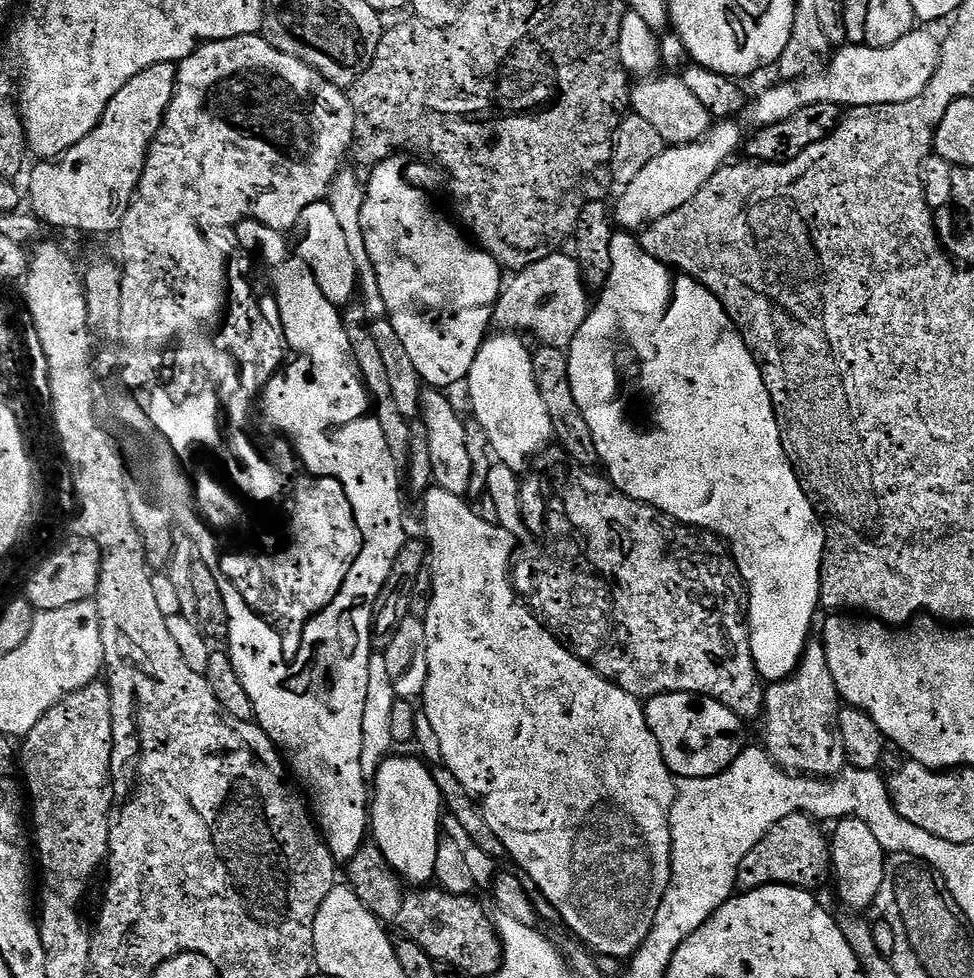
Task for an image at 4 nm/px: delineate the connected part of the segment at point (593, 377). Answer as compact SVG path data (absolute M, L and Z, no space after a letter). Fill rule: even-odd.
M620 234L613 237L610 248L610 270L604 287L599 289L597 298L591 305L588 316L576 331L566 348L568 358L568 385L578 404L578 410L594 434L594 446L599 463L604 464L603 471L607 479L622 494L634 498L643 504L662 510L670 518L690 525L691 528L702 528L712 532L726 542L726 547L740 571L741 581L746 589L746 623L748 625L748 645L756 663L756 671L765 681L784 680L792 675L799 658L803 655L803 646L807 643L808 631L812 628L812 619L820 602L820 566L824 561L824 529L804 488L798 482L786 454L782 450L782 438L778 430L776 415L772 409L772 399L764 385L760 373L760 364L741 338L740 331L726 314L726 310L706 286L694 278L677 274L668 265L658 262L649 252L640 247L637 237L632 234Z

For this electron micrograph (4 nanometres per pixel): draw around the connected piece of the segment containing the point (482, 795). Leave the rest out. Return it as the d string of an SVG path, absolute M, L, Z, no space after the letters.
M431 487L427 492L423 493L424 500L424 533L423 539L426 541L427 551L430 553L430 572L432 568L432 592L428 596L428 612L422 617L424 622L424 633L426 634L426 666L428 673L426 674L426 682L424 686L424 694L422 697L422 711L430 720L431 729L438 738L438 746L441 747L441 761L443 767L450 770L450 774L454 774L454 778L458 778L458 782L467 790L468 795L473 797L480 809L484 813L484 821L486 826L490 826L490 830L498 838L498 842L502 842L507 859L512 859L526 875L532 879L532 884L548 899L548 904L554 911L560 915L560 920L573 932L575 939L579 941L583 947L591 950L597 957L602 956L624 956L631 957L632 953L639 947L641 941L644 940L645 929L651 925L652 918L655 916L658 906L662 902L662 898L668 889L668 882L672 877L672 839L670 838L668 815L672 809L672 802L676 797L676 785L672 771L666 766L666 762L662 758L662 752L658 746L658 742L654 738L648 723L644 718L644 710L641 701L637 697L631 696L626 690L621 688L608 688L608 680L602 678L596 672L588 672L588 668L584 668L584 664L576 664L573 656L568 656L568 652L560 652L560 648L556 648L556 644L552 644L552 640L548 640L548 636L544 636L544 632L540 632L540 628L536 628L536 622L528 620L528 612L520 612L520 608L516 608L516 604L512 604L512 592L508 592L508 584L504 584L504 560L514 560L514 557L508 553L508 540L511 534L499 524L491 519L483 520L470 505L464 496L455 496L450 494L450 490L442 490L438 487Z

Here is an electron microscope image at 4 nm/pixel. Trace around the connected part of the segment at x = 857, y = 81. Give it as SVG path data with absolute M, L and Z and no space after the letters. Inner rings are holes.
M919 30L908 32L890 46L869 48L856 42L850 46L853 48L848 47L833 51L836 53L832 61L821 72L812 70L799 78L788 78L780 82L784 84L766 89L753 104L751 101L747 105L749 125L773 124L776 120L790 118L790 114L802 110L802 106L815 104L834 104L850 109L906 102L924 92L939 63L938 40L930 33Z

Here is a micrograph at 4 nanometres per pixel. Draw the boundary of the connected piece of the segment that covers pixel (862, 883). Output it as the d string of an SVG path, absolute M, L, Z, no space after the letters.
M845 818L833 828L836 829L830 832L830 872L833 877L836 875L834 891L839 903L853 910L871 909L884 877L884 848L878 846L878 838L861 820Z

